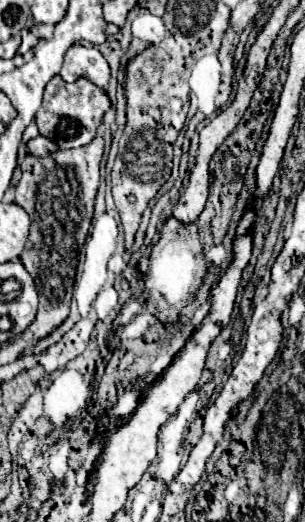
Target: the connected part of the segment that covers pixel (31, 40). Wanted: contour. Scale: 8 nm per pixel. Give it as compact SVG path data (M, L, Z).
M24 29L22 34L22 42L17 53L26 53L28 50L30 50L30 48L36 46L38 42L39 39L30 30Z

